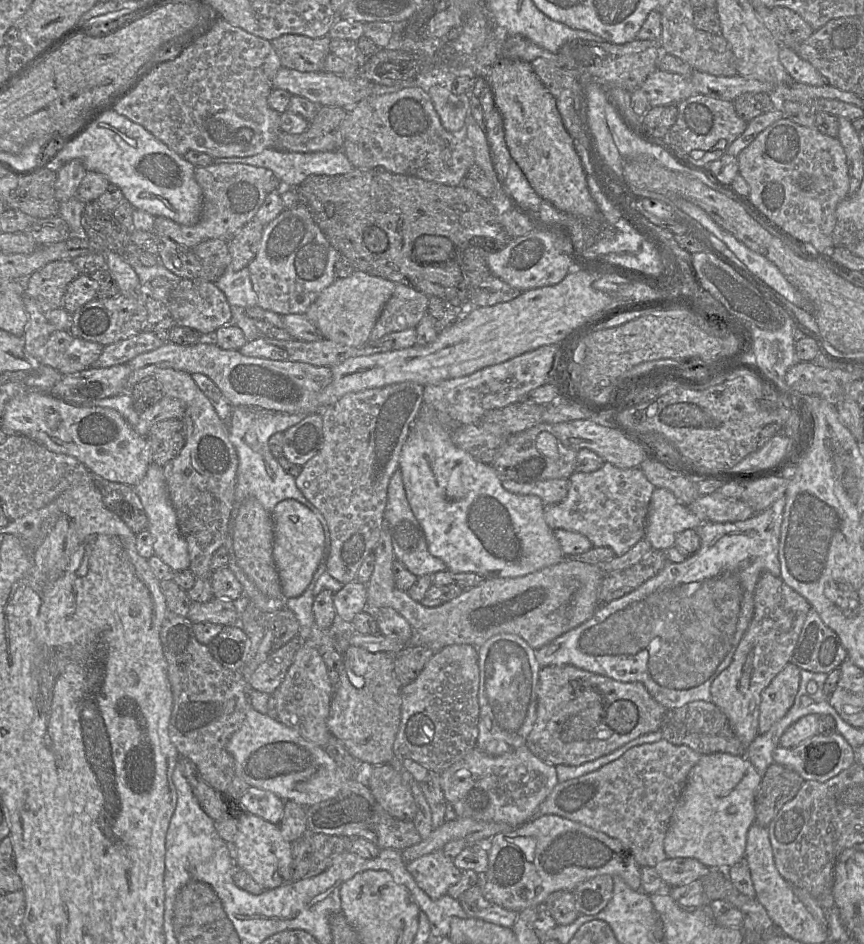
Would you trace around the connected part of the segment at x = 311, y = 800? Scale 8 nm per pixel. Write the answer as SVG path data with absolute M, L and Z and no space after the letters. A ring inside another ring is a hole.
M249 703L248 710L246 712L246 716L245 716L243 723L241 724L240 728L232 734L225 748L227 752L234 759L235 777L242 779L249 787L257 787L262 790L270 791L284 801L291 800L303 807L308 807L313 804L333 798L339 793L339 791L342 789L342 787L345 785L345 783L348 780L355 779L355 778L352 778L351 771L349 771L347 768L342 768L341 766L339 766L327 753L325 748L322 748L318 745L315 745L312 742L307 741L296 730L285 726L284 724L279 722L277 719L270 717L268 714L262 714L256 711L252 707L251 703Z

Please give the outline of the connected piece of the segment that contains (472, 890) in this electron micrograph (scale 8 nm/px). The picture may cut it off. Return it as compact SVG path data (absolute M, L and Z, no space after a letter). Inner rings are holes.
M478 885L470 887L457 900L468 917L502 927L512 928L518 917L518 912L507 910L485 899Z

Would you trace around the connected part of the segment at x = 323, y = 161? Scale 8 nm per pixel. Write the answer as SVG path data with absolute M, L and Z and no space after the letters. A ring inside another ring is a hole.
M264 149L257 155L247 157L214 158L212 164L247 164L271 170L285 188L296 188L310 175L340 175L350 172L354 167L342 150L329 152L297 153Z

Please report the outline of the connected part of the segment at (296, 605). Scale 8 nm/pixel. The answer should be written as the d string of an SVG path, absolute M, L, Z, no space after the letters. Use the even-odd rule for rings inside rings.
M324 552L321 562L319 563L313 578L306 590L298 597L288 598L286 607L294 612L300 624L299 637L301 639L308 638L316 629L315 619L312 611L312 606L315 596L313 589L319 577L326 572L326 561Z

